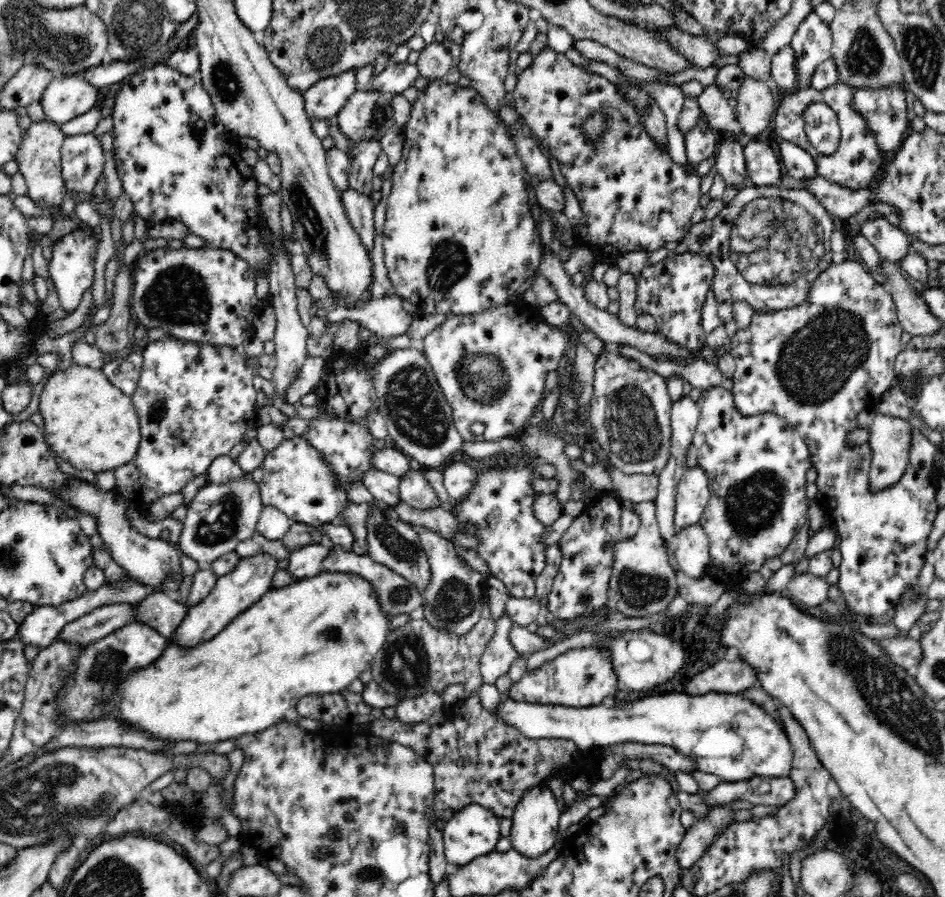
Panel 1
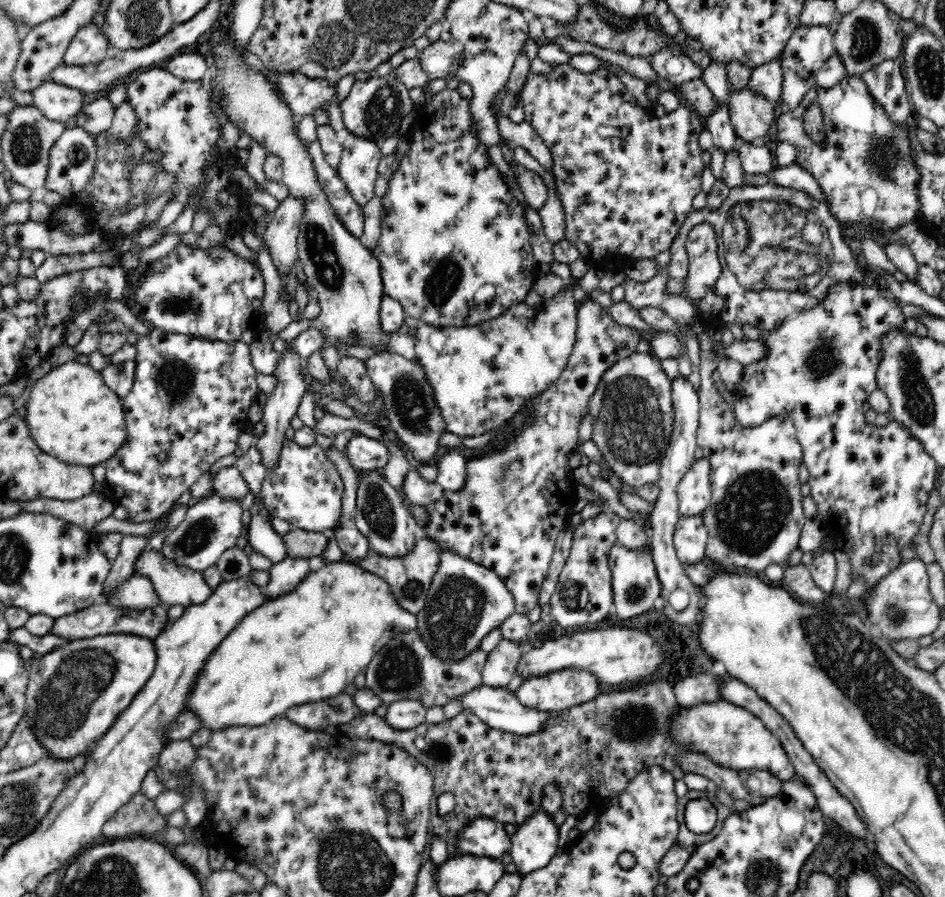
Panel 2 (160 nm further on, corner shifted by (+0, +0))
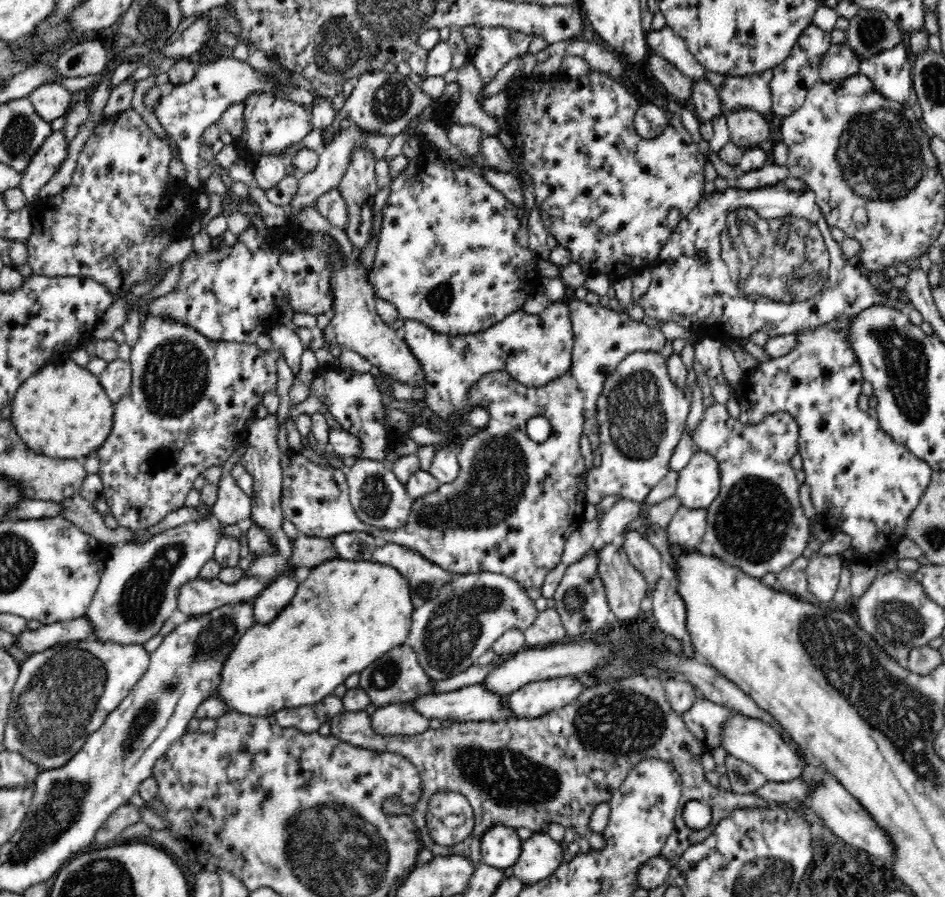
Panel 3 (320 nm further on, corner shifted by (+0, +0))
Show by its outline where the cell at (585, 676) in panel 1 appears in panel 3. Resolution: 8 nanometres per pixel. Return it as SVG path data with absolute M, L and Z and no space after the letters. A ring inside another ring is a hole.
M575 676L529 682L507 696L507 706L514 717L533 719L570 704L580 692L582 684Z

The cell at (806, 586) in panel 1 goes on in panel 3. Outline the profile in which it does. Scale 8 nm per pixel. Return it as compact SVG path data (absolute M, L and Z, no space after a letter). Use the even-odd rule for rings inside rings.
M798 557L790 566L776 574L778 589L792 594L796 599L818 605L817 598L808 591L806 568L809 559Z

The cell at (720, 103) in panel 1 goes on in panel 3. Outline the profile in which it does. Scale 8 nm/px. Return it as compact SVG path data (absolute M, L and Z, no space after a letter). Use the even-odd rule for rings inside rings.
M652 54L645 61L652 76L664 86L668 94L680 99L690 98L692 79L689 76L682 74L672 63L658 55Z

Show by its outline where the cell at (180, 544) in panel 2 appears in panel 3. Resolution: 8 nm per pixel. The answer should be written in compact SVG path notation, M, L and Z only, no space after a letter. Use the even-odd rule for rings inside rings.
M211 515L201 521L187 522L168 528L144 542L127 541L112 545L105 571L100 576L98 588L84 614L90 623L90 640L101 644L140 644L143 646L157 636L178 606L181 586L196 579L206 560L213 558L216 542L221 536L220 532L216 531L219 526L220 524Z

